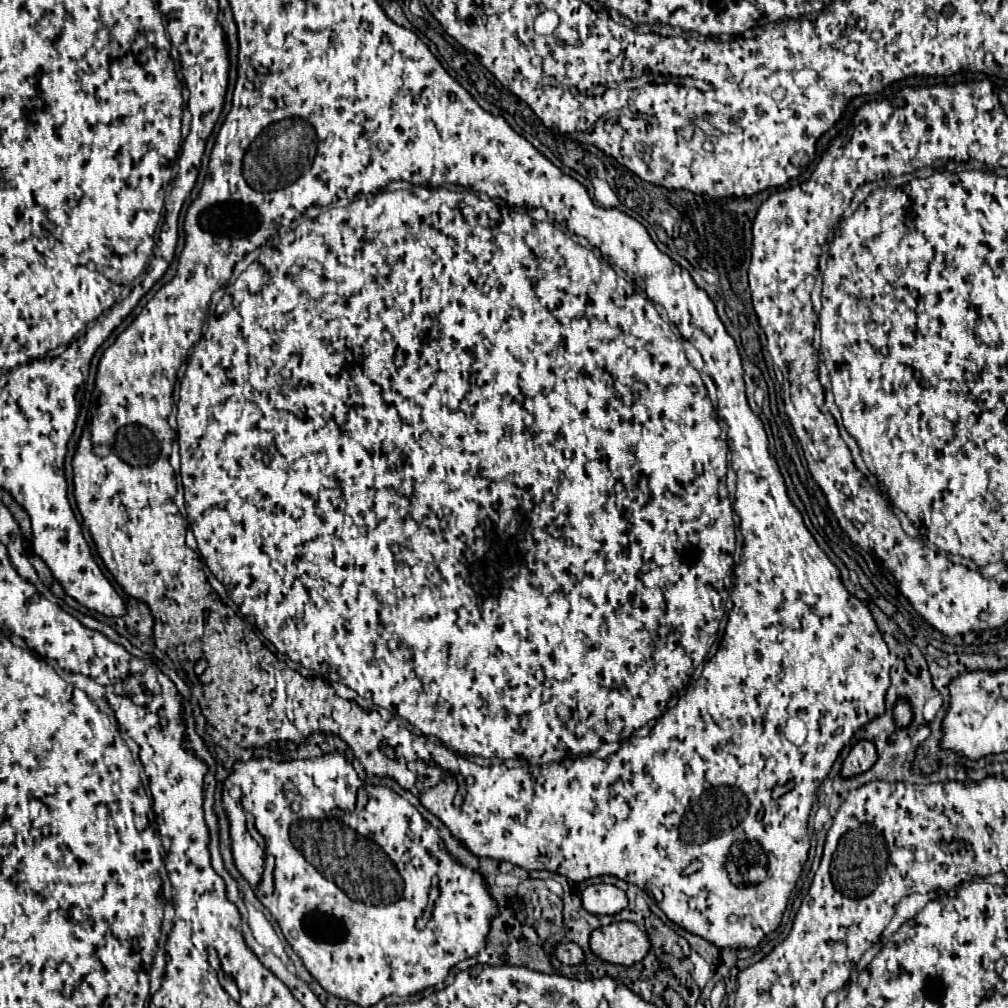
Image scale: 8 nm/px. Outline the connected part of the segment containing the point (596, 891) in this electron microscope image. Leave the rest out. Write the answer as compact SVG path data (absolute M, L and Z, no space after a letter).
M590 885L582 891L582 905L592 915L616 915L626 909L626 893L614 885Z

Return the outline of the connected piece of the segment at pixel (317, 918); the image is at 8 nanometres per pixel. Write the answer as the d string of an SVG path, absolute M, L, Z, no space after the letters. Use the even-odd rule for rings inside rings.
M330 753L318 759L306 759L306 761L290 761L290 763L276 763L272 759L252 759L248 763L236 763L234 765L234 773L226 779L224 783L224 807L230 819L230 839L232 845L232 855L234 855L234 863L238 867L238 871L248 879L248 883L252 885L252 889L258 887L258 883L262 881L262 873L264 873L264 861L266 855L272 853L276 857L276 867L274 867L274 893L272 893L272 903L266 901L266 907L274 913L286 941L292 945L292 949L300 955L302 963L306 965L306 969L310 971L310 975L332 995L340 997L340 999L348 999L354 1001L362 1007L370 1007L376 1005L382 997L386 995L400 995L400 997L408 997L412 993L424 991L426 987L434 987L438 983L442 983L448 975L448 971L460 963L462 959L474 957L480 949L482 943L486 941L486 931L490 929L490 919L494 917L494 911L498 911L498 907L494 907L494 899L490 899L490 893L486 891L486 885L482 881L482 877L460 865L454 863L454 859L450 859L438 831L418 813L416 807L412 807L404 797L400 797L398 793L394 793L388 787L368 787L368 801L360 803L358 793L362 789L362 781L358 779L354 767L340 755L340 753ZM230 787L238 787L240 789L240 797L232 797L230 795ZM250 831L256 831L260 834L253 839ZM432 877L440 879L440 895L432 907L432 915L426 923L424 929L416 929L416 919L424 913L424 907L428 903L428 889L432 883Z

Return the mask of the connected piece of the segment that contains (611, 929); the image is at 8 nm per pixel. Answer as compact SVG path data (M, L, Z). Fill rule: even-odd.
M618 921L604 929L594 929L590 949L596 957L616 965L634 965L644 959L650 949L648 935L630 921Z

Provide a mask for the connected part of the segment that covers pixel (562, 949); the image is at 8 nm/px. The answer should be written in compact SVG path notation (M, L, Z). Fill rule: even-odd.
M560 941L554 947L554 957L560 963L564 963L564 965L578 965L578 963L582 963L584 953L582 953L582 949L576 943L564 943L564 941Z

